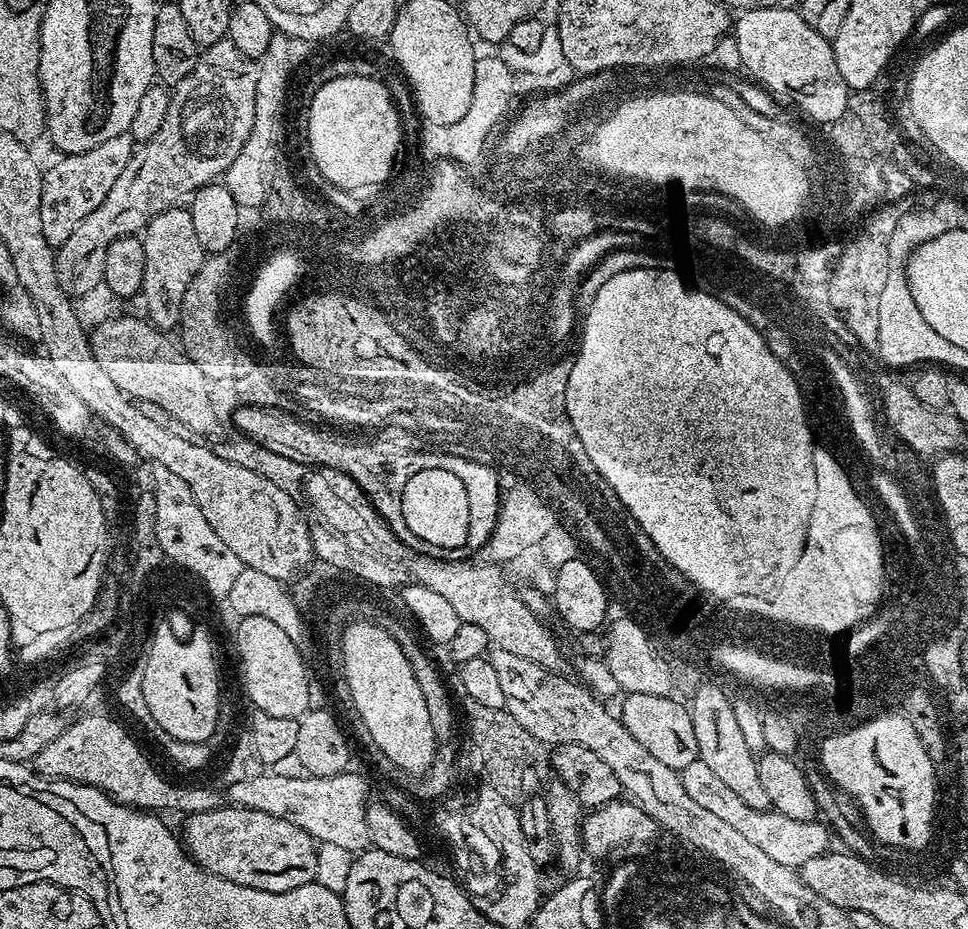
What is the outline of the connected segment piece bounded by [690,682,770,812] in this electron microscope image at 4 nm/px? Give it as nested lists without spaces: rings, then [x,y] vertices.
[[[701,683],[693,698],[690,711],[694,722],[694,738],[698,738],[698,759],[714,770],[715,776],[723,781],[727,788],[734,790],[742,802],[756,811],[769,811],[770,797],[762,787],[762,778],[758,778],[758,760],[746,746],[745,737],[732,709],[729,694],[723,692],[716,684]]]

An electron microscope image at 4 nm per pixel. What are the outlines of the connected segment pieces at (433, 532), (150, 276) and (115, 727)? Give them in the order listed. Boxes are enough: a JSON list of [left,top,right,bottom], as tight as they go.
[[399,467,470,548],[142,206,206,330],[34,716,204,809]]

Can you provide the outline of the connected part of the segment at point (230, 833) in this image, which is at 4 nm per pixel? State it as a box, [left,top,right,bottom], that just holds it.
[182,806,318,892]

